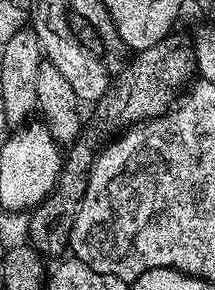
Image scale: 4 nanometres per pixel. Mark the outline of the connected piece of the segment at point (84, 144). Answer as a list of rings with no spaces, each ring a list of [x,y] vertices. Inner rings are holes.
[[[166,36],[158,43],[154,43],[154,47],[139,50],[133,56],[136,58],[121,71],[120,78],[117,81],[115,78],[108,92],[103,93],[100,100],[95,102],[96,118],[93,119],[92,126],[89,124],[75,144],[67,150],[60,167],[60,174],[52,188],[52,194],[42,199],[42,203],[27,214],[29,237],[27,240],[41,258],[60,259],[65,256],[66,246],[72,240],[74,219],[78,219],[78,207],[84,198],[88,172],[91,171],[98,156],[97,150],[102,145],[100,140],[103,137],[115,138],[123,134],[126,127],[139,125],[141,121],[149,121],[152,117],[168,112],[170,106],[177,100],[176,92],[179,91],[180,85],[189,84],[190,45],[189,42],[186,43],[176,36]]]

